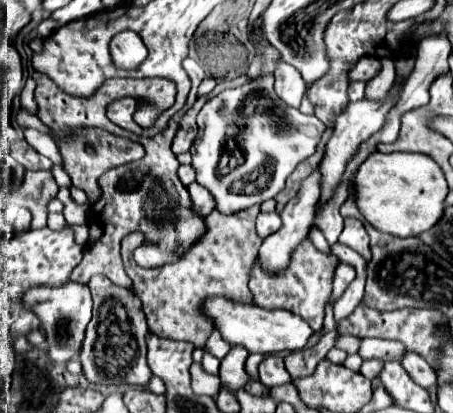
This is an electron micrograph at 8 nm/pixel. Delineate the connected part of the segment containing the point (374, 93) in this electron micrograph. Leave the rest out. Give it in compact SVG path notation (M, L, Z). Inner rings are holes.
M383 59L381 71L371 81L367 81L365 95L369 95L369 99L381 99L381 95L385 95L385 91L389 91L389 87L393 85L393 71L395 71L393 59Z

